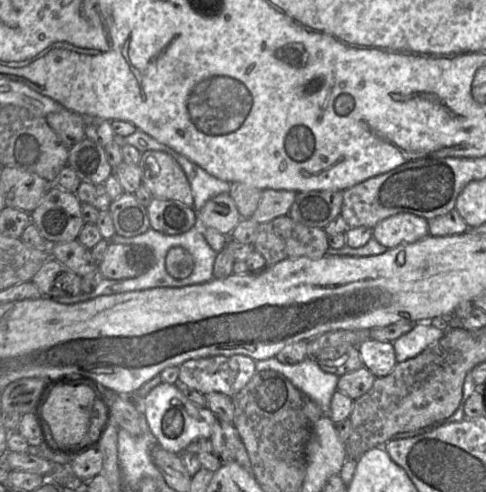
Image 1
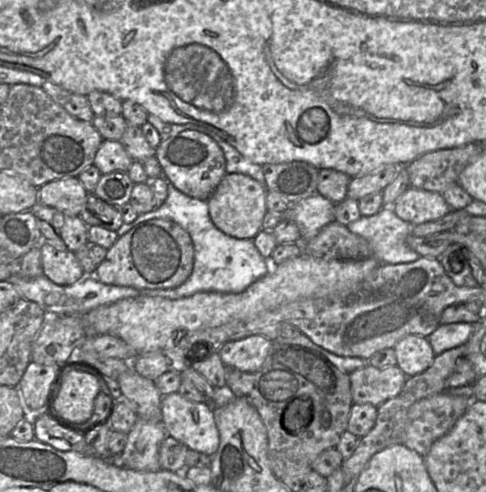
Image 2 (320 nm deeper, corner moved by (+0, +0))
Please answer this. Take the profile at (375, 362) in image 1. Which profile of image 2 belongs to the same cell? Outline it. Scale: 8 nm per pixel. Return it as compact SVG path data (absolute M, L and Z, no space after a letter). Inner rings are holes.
M406 335L394 347L397 366L407 377L426 371L434 362L436 354L428 337Z

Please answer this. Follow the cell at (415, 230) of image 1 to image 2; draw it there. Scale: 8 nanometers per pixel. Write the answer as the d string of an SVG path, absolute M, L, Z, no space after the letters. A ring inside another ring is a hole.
M408 187L392 205L401 219L412 225L442 218L452 209L439 192Z

